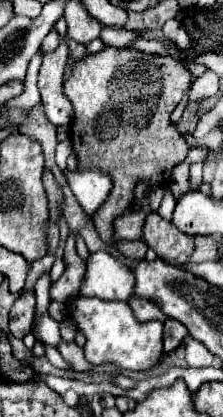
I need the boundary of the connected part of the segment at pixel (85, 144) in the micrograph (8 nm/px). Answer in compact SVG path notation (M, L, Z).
M104 48L98 54L88 54L76 62L70 80L64 86L66 98L74 106L74 120L70 124L70 140L74 146L74 154L78 156L80 170L102 168L114 178L114 188L102 208L94 214L94 226L98 236L106 244L114 244L124 256L130 258L144 258L146 244L136 242L114 242L112 222L120 216L132 202L134 188L140 180L150 184L162 184L164 188L170 184L170 172L176 164L180 164L188 154L186 138L178 132L176 124L170 124L170 114L182 100L184 92L190 88L190 72L170 56L156 56L156 54L142 54L136 50L126 48Z

